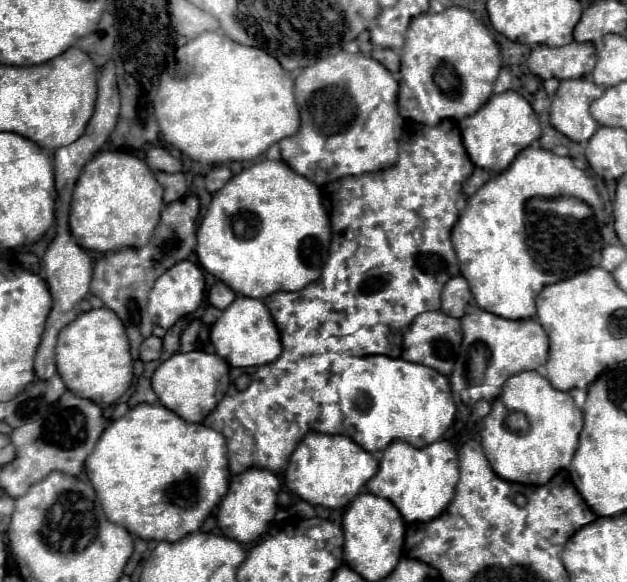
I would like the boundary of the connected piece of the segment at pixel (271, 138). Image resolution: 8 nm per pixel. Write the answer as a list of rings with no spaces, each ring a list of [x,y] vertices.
[[[203,32],[177,48],[175,62],[175,72],[171,76],[161,76],[155,96],[155,118],[165,142],[191,160],[201,164],[255,160],[265,154],[271,144],[297,134],[299,110],[293,96],[293,78],[281,68],[277,58],[269,56],[265,50],[237,44],[221,32]]]

